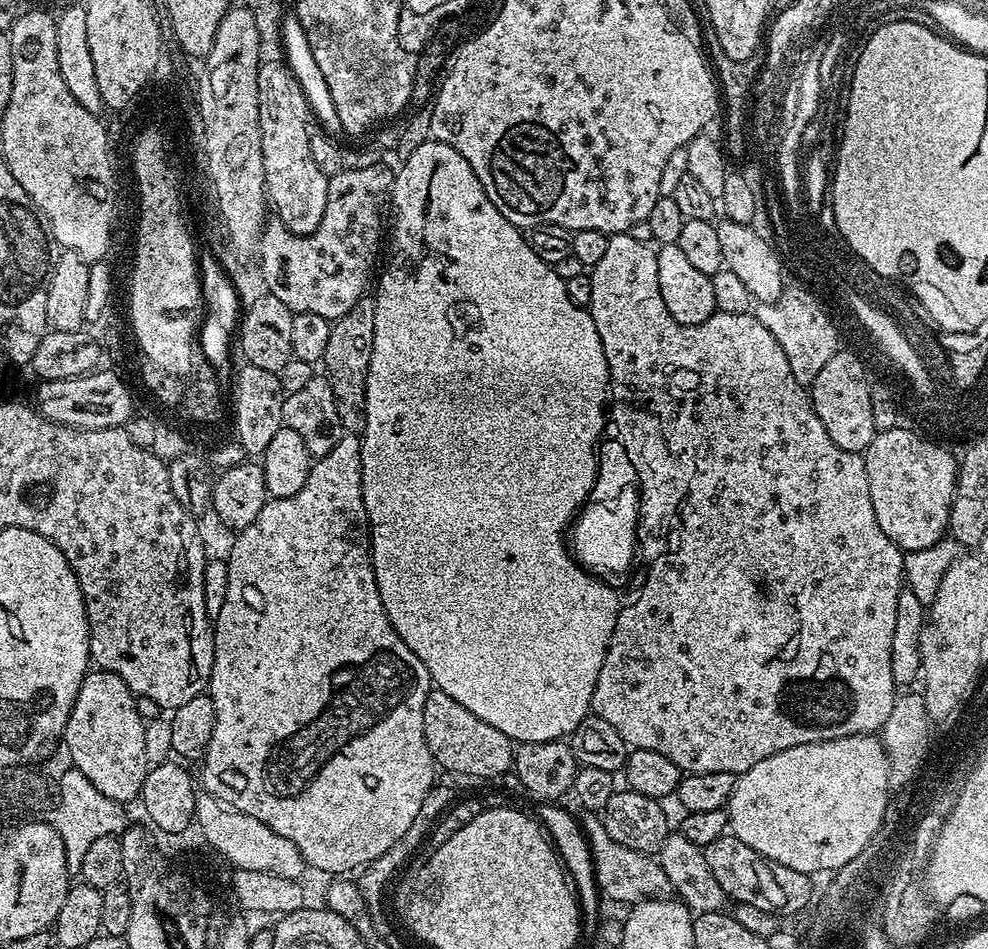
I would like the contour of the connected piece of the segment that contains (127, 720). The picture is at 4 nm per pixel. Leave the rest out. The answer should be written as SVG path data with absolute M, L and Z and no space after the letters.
M92 670L84 677L64 727L62 744L72 755L71 767L86 774L86 778L94 782L94 787L111 800L135 801L150 767L144 733L146 720L140 717L136 703L137 697L118 674Z

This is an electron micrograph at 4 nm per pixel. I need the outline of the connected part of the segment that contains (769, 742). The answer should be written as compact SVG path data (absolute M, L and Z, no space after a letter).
M612 234L608 237L606 255L602 262L591 269L592 278L592 302L590 311L594 318L594 326L600 335L602 350L606 354L608 374L610 377L610 420L616 423L618 439L629 454L630 462L636 471L640 493L639 531L642 533L642 548L648 555L648 577L644 580L644 589L636 596L633 604L625 603L618 614L618 622L614 626L614 634L608 643L606 658L602 662L602 670L598 670L598 682L594 686L591 711L601 716L618 734L627 742L629 749L641 748L642 750L654 750L658 754L666 754L670 762L680 767L681 773L691 774L718 774L730 772L739 774L758 766L762 758L770 758L782 750L790 750L794 746L813 744L823 740L837 740L847 736L862 736L876 734L881 731L884 723L894 707L898 695L898 686L894 682L892 673L892 647L894 646L894 626L898 614L898 594L904 579L905 553L900 551L886 534L882 534L882 526L878 526L878 518L874 518L874 502L870 502L870 482L866 478L866 462L863 455L850 450L842 450L842 446L834 446L830 434L826 434L826 426L822 426L818 414L812 405L811 395L806 391L805 385L800 384L794 378L794 370L790 370L790 362L776 334L766 328L755 314L726 314L717 311L701 324L679 324L674 318L670 318L670 310L666 310L666 302L662 302L662 290L658 290L658 258L657 249L651 243L643 244L636 234Z

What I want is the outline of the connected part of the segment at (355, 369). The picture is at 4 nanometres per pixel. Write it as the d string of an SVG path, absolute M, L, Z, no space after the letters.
M364 295L342 318L333 323L330 330L330 343L326 345L326 354L322 361L326 378L332 383L334 398L338 406L340 427L345 433L363 433L366 426L366 378L370 366L370 354L374 350L374 314L376 302L371 295Z

